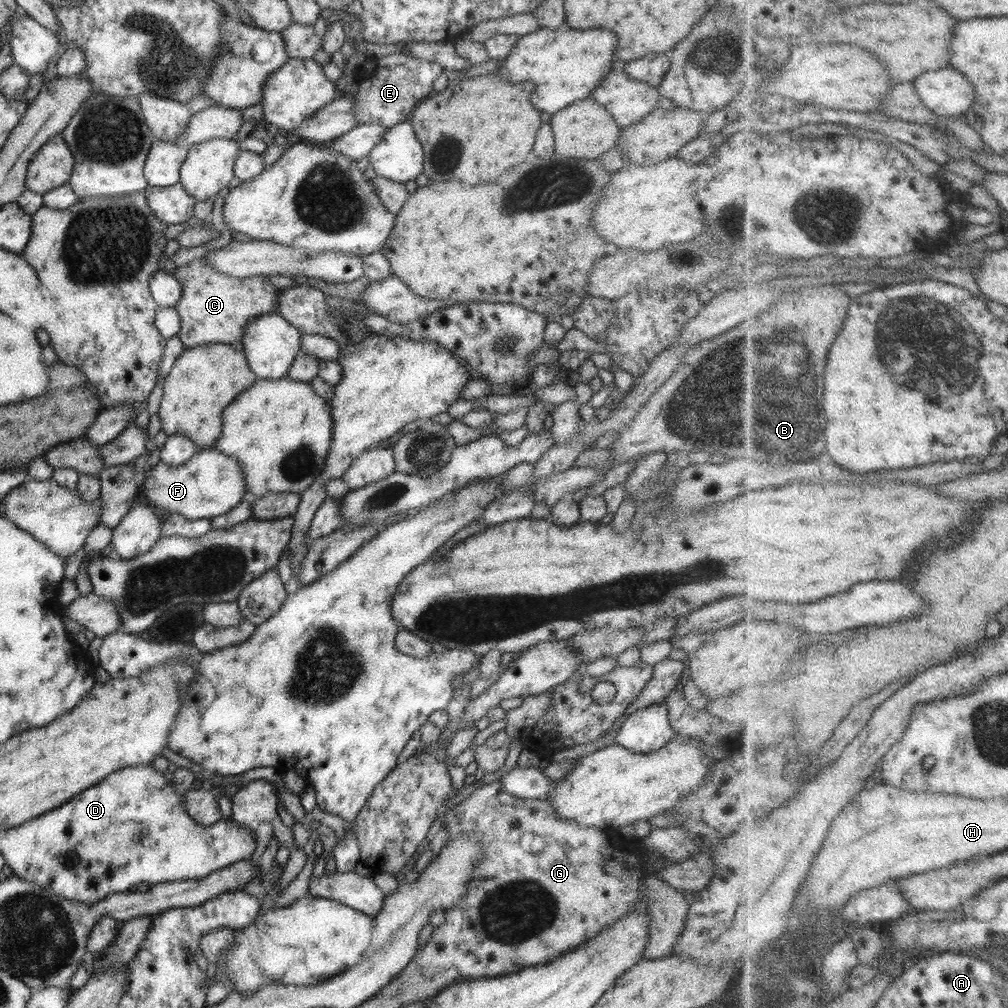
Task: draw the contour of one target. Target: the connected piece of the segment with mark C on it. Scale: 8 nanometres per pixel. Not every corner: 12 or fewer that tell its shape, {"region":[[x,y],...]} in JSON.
{"region":[[205,258],[171,271],[188,348],[241,350],[248,319],[274,313],[264,276],[220,274]]}

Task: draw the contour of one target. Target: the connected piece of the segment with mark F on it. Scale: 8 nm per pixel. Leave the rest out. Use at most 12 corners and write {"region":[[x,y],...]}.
{"region":[[214,448],[141,475],[152,507],[212,520],[247,498],[238,460]]}

